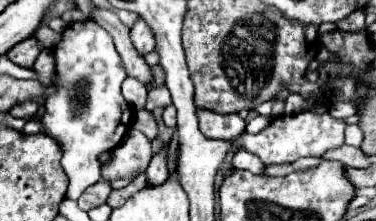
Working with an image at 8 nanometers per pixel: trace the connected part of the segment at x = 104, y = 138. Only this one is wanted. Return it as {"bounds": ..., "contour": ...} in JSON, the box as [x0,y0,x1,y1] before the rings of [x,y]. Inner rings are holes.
{"bounds":[41,20,133,200],"contour":[[[83,20],[67,26],[63,40],[55,46],[55,64],[59,82],[57,92],[47,98],[45,114],[41,118],[45,132],[59,142],[63,150],[61,166],[69,178],[67,198],[77,200],[83,190],[101,180],[101,152],[113,150],[125,136],[133,110],[121,94],[121,82],[127,72],[115,44],[95,20]]]}

